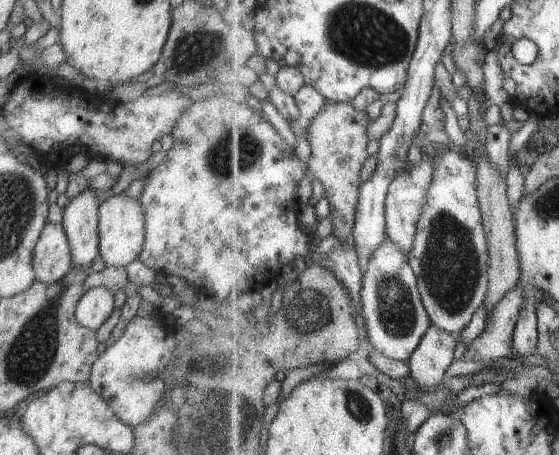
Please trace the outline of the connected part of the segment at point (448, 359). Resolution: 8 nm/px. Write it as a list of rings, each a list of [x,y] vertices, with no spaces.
[[[434,324],[422,336],[420,345],[408,359],[410,376],[420,391],[432,391],[446,381],[444,373],[454,363],[454,347],[459,340],[459,334],[448,333]]]

